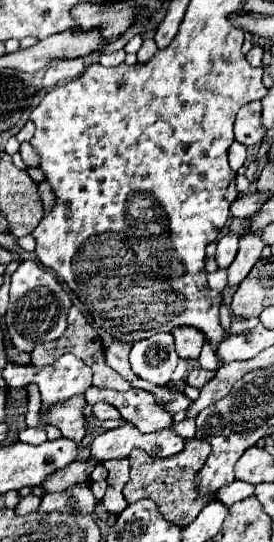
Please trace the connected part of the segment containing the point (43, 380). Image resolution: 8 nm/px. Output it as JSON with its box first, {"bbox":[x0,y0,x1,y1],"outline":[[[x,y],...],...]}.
{"bbox":[25,355,91,417],"outline":[[[63,355],[55,359],[55,363],[45,367],[25,367],[27,381],[37,383],[41,393],[41,409],[39,413],[45,417],[49,407],[67,401],[75,395],[83,395],[91,387],[91,367],[87,367],[75,355]]]}

